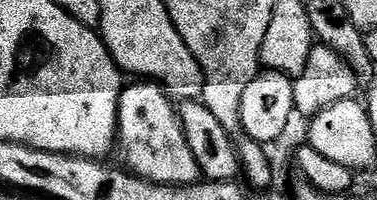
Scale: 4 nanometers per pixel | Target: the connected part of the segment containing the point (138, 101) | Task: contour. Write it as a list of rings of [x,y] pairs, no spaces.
[[[133,82],[133,85],[122,87],[121,89],[121,115],[119,117],[119,144],[125,147],[124,167],[132,172],[134,176],[141,176],[144,180],[150,180],[156,184],[195,184],[202,179],[201,167],[199,162],[195,160],[195,154],[192,153],[191,146],[187,144],[187,134],[183,130],[183,122],[178,105],[175,103],[174,97],[162,85],[156,82]]]

